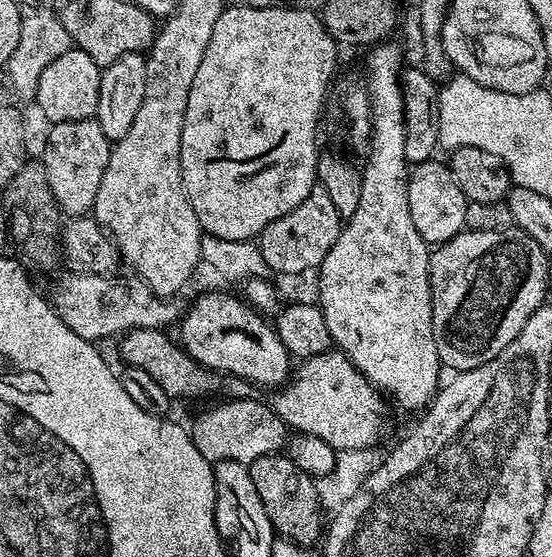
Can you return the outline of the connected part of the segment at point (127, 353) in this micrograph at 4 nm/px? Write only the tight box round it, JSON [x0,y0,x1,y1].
[118,329,221,400]

